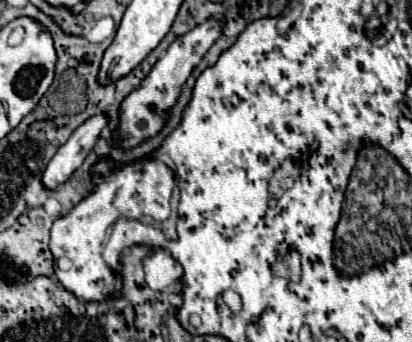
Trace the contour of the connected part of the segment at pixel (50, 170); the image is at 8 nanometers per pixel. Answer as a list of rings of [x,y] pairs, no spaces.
[[[99,113],[89,117],[85,123],[81,123],[69,141],[59,147],[57,155],[49,161],[45,173],[43,173],[43,185],[49,189],[55,189],[59,183],[67,181],[71,173],[83,163],[83,159],[89,155],[93,145],[97,143],[101,131],[107,127],[109,115]]]

